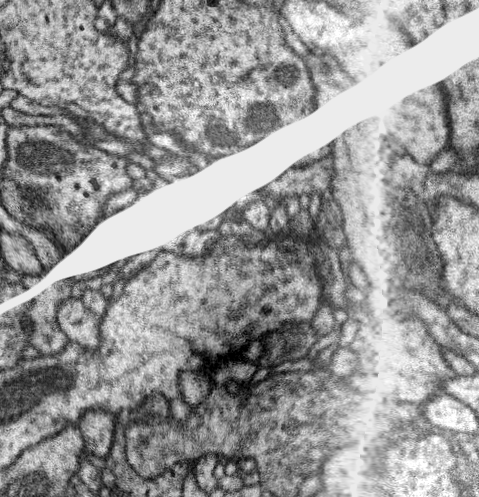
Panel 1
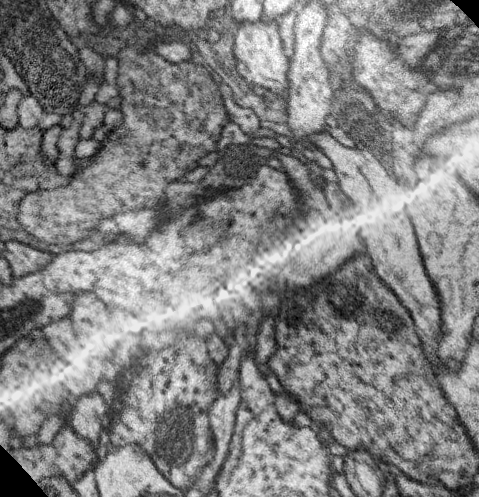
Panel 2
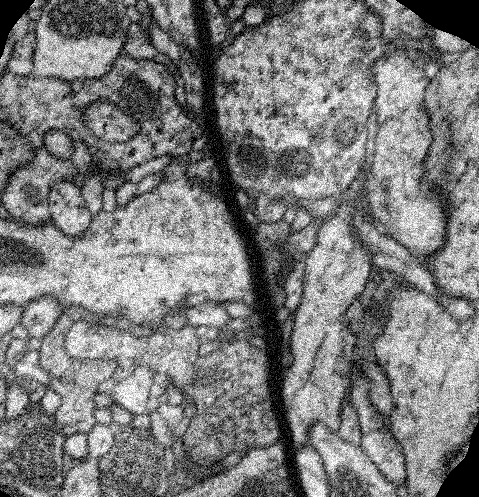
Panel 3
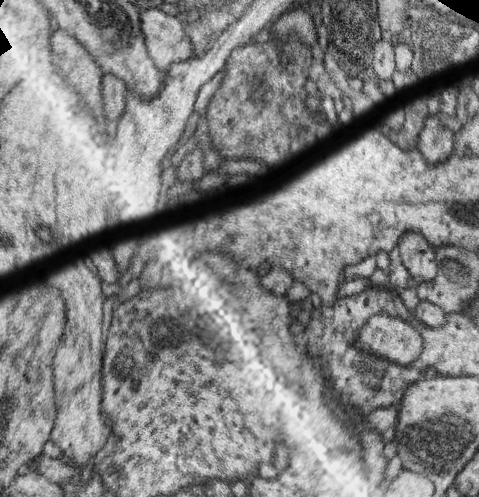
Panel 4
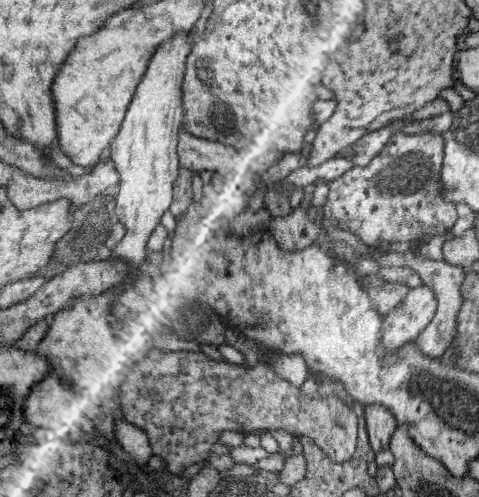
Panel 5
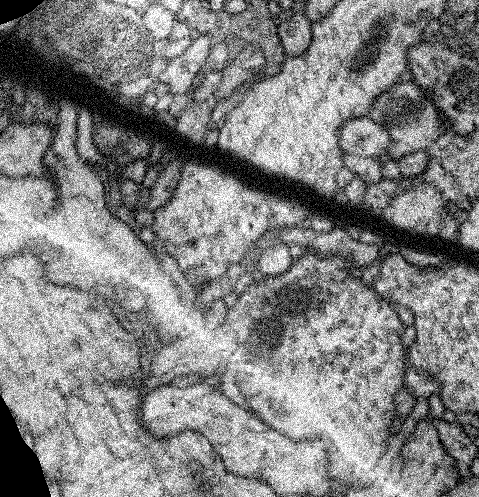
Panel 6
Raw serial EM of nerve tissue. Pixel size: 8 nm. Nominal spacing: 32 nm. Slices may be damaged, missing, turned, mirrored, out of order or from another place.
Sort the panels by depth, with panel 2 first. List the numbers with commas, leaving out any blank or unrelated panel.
2, 5, 1, 3, 4, 6

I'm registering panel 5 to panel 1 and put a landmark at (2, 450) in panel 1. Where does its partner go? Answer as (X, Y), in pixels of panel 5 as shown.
(461, 462)

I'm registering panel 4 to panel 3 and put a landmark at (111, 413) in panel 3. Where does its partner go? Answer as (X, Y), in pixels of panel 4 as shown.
(378, 90)

